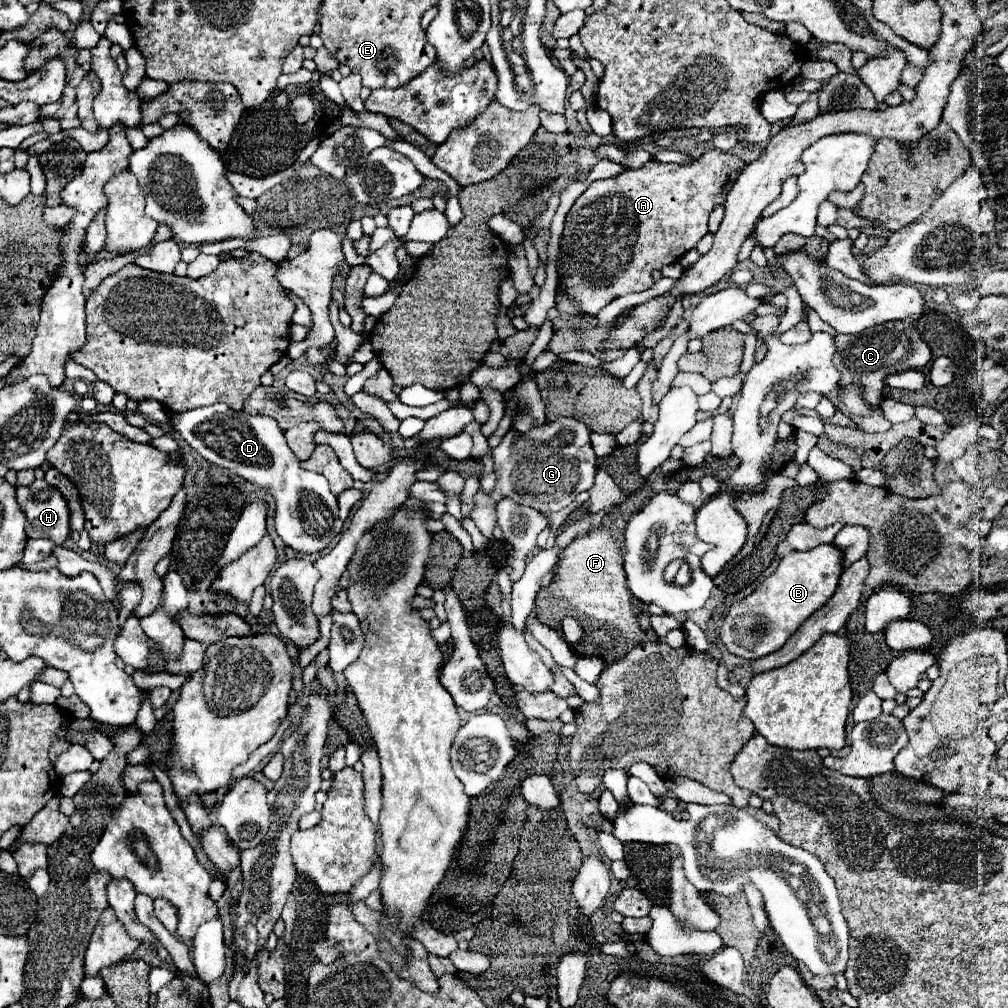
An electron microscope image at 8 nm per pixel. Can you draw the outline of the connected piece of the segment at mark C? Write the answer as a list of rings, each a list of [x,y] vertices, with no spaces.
[[[903,320],[885,322],[859,334],[837,334],[835,340],[837,340],[837,354],[833,364],[841,372],[839,386],[861,384],[865,388],[865,398],[875,406],[883,402],[883,386],[889,374],[923,368],[931,360],[929,346],[921,340],[915,326]]]

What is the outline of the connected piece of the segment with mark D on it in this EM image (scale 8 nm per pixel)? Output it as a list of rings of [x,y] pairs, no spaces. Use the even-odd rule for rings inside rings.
[[[225,404],[189,410],[189,412],[183,412],[183,414],[175,416],[175,418],[169,416],[169,420],[177,428],[181,438],[195,452],[199,452],[209,464],[229,468],[237,476],[241,476],[243,480],[249,480],[251,484],[259,486],[261,490],[269,490],[269,494],[275,500],[275,530],[287,546],[291,546],[297,552],[303,552],[303,554],[315,554],[315,552],[325,550],[337,538],[337,534],[343,528],[343,522],[341,522],[339,512],[337,512],[337,498],[331,494],[325,476],[319,476],[319,474],[313,474],[313,472],[301,468],[301,460],[289,448],[285,432],[279,428],[277,420],[273,420],[265,414],[251,416],[243,410],[235,412]]]

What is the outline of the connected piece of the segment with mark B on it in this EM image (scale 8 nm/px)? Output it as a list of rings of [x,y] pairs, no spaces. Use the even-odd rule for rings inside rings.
[[[833,544],[787,554],[755,592],[731,604],[719,630],[723,644],[729,652],[745,660],[757,660],[779,650],[797,628],[833,596],[841,572],[841,552]]]

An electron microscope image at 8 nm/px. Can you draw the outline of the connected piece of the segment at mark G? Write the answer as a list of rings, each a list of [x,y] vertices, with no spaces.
[[[557,418],[555,422],[533,426],[529,432],[511,428],[503,436],[501,444],[493,450],[497,474],[495,490],[491,496],[477,492],[477,506],[469,516],[483,536],[493,538],[493,528],[497,522],[495,504],[503,496],[509,496],[517,504],[531,506],[543,514],[551,514],[569,506],[579,492],[589,490],[597,472],[597,456],[591,446],[591,434],[593,432],[587,428],[587,424],[581,424],[575,418]]]

